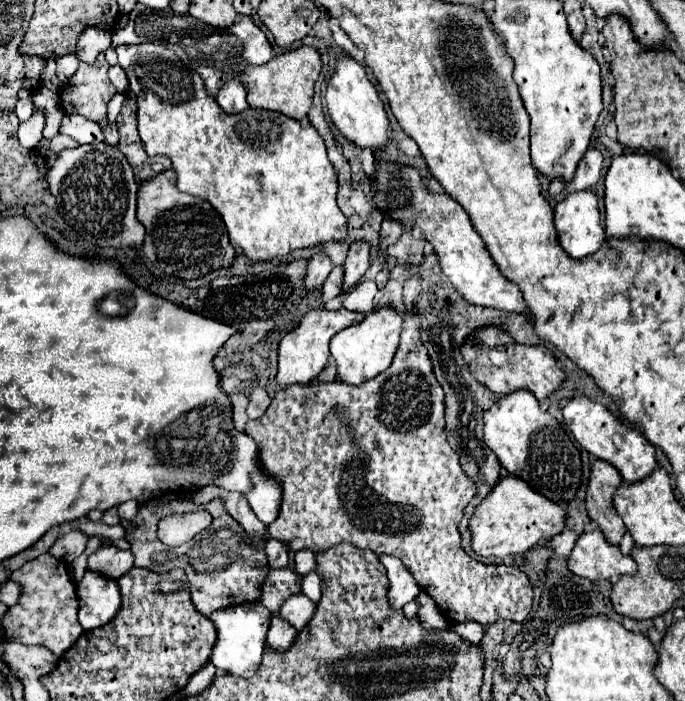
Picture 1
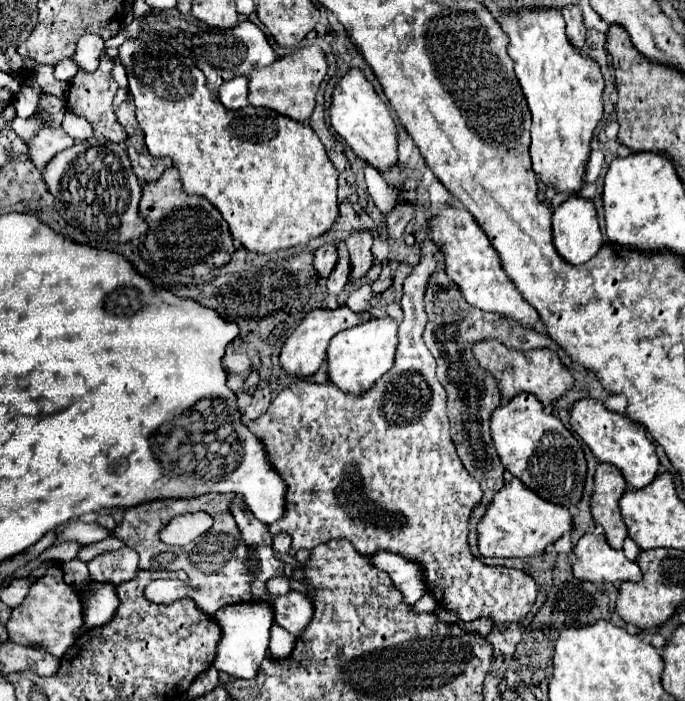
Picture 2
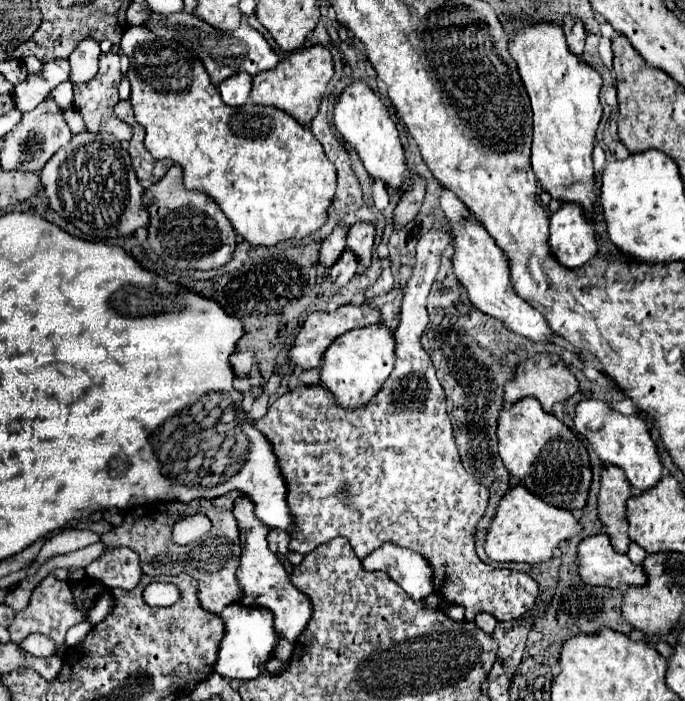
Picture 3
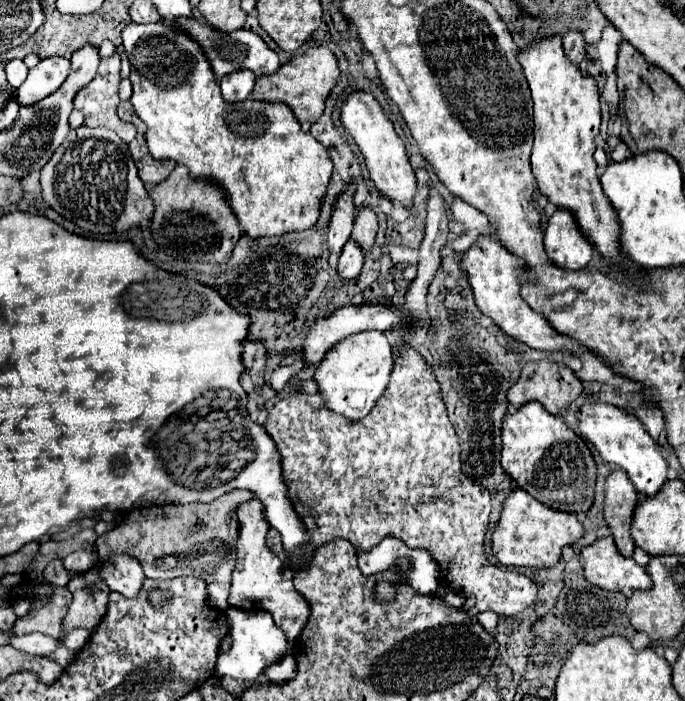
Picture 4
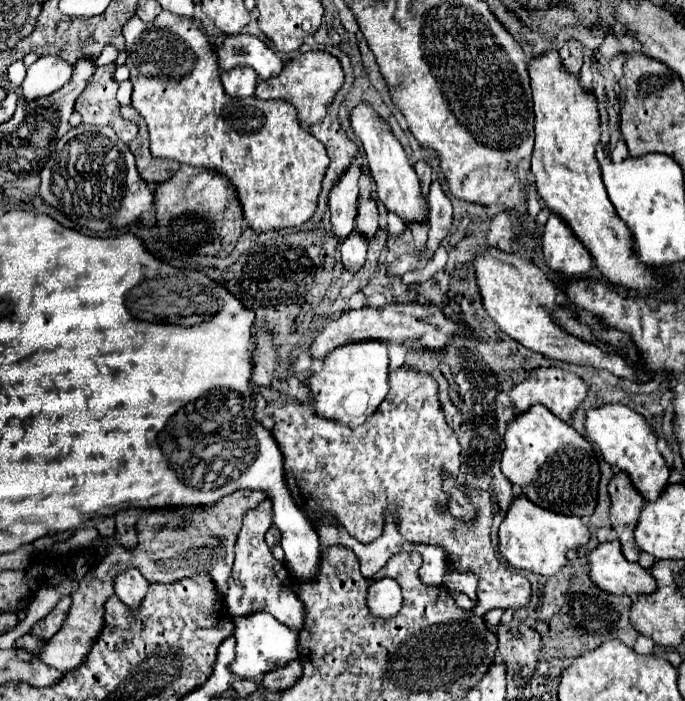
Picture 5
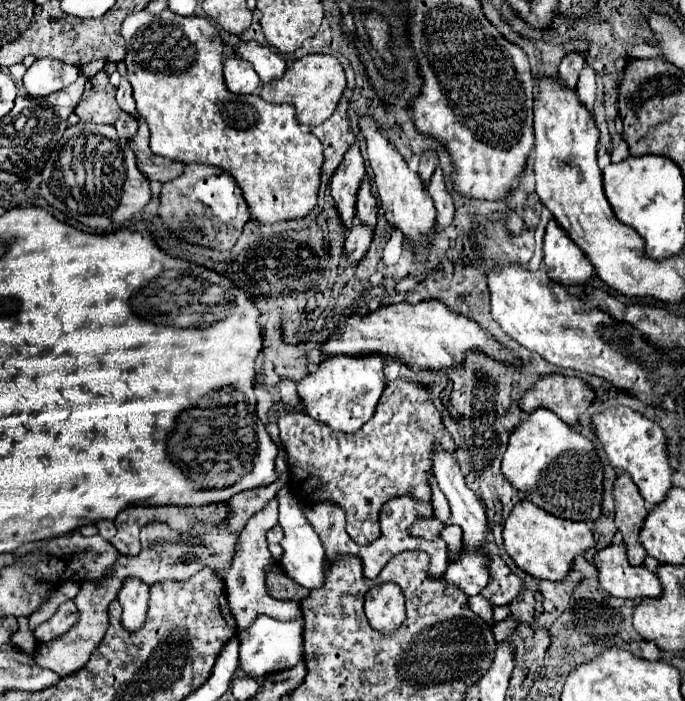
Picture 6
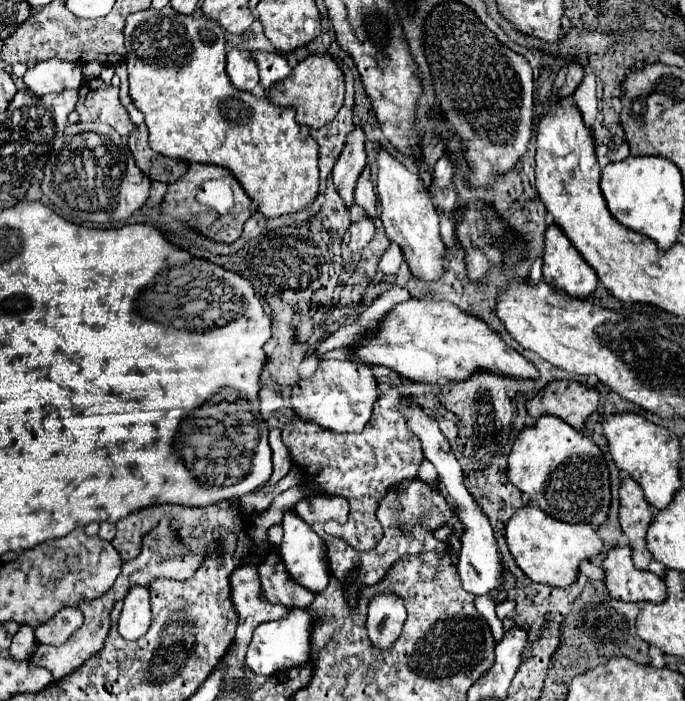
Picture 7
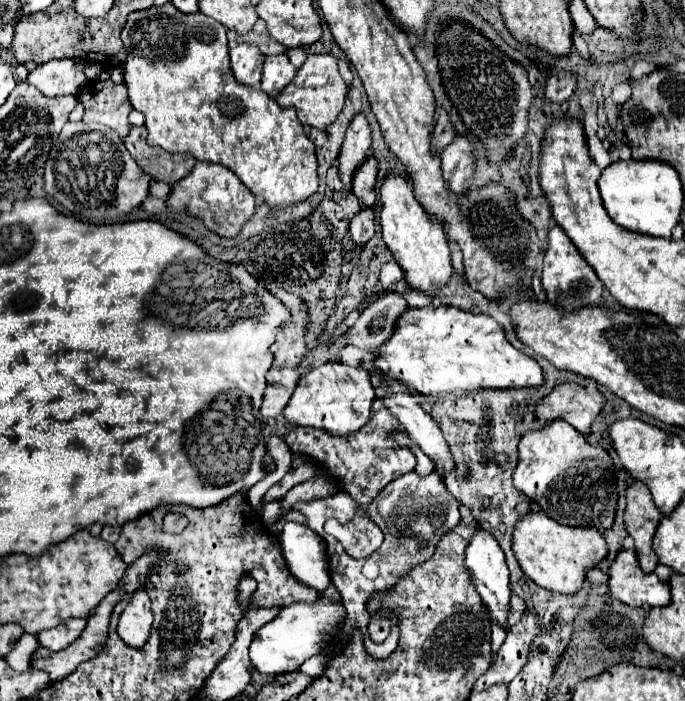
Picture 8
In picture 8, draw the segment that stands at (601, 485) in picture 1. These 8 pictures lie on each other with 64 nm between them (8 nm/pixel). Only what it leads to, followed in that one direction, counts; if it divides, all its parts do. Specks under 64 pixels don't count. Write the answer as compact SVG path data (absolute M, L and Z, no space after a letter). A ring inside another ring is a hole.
M634 482L626 490L626 530L634 538L634 546L638 552L640 568L644 572L654 572L654 568L660 564L654 550L650 552L650 542L656 534L656 528L662 520L662 512L652 502L648 486Z

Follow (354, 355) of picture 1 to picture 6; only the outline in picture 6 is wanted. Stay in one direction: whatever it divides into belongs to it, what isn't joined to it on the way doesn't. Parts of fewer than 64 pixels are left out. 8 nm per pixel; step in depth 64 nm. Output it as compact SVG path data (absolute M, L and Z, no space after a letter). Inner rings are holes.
M330 356L320 362L314 374L302 378L296 386L302 408L314 420L328 424L336 432L356 432L370 418L384 392L384 360L380 356L352 358L352 356Z

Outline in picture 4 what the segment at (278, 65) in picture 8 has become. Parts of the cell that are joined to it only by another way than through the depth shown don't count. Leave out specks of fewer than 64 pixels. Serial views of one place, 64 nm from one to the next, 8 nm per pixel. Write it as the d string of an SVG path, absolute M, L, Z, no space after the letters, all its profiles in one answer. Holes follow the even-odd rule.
M176 18L176 24L182 26L196 42L200 42L200 46L204 48L204 52L212 64L212 70L218 78L222 78L234 70L242 70L242 68L256 72L256 76L274 74L280 68L278 54L274 50L270 50L266 46L266 42L258 34L254 34L252 30L236 30L236 32L224 34L224 32L218 32L214 28L204 26L200 20L194 20L194 18Z

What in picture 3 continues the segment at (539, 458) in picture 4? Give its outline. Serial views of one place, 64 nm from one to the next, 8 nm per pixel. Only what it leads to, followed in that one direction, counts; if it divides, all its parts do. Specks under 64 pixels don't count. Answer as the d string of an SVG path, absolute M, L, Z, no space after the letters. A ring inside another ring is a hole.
M524 398L500 412L498 452L512 476L550 506L582 510L588 502L592 466L584 442L556 416L544 412L536 398Z

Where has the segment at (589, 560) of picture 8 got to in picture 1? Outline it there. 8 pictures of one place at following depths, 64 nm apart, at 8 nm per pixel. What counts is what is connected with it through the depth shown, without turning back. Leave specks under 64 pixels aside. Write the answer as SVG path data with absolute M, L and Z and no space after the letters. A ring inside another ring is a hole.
M506 476L500 478L500 482L492 488L488 498L480 504L470 520L472 548L480 556L526 554L536 544L542 544L552 536L560 534L566 526L564 522L566 512L562 506L528 488L524 480L516 480L516 476Z

